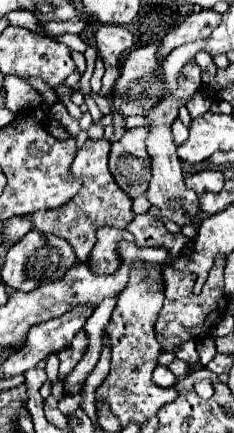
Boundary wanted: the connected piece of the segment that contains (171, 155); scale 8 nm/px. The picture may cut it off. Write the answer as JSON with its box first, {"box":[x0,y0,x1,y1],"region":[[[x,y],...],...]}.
{"box":[146,61,202,227],"region":[[[194,61],[188,63],[182,69],[182,73],[178,75],[178,89],[172,95],[164,95],[162,101],[154,109],[150,109],[146,113],[146,117],[152,119],[152,125],[148,127],[150,135],[146,139],[146,147],[148,147],[148,153],[152,157],[152,179],[150,179],[150,187],[148,187],[148,201],[154,207],[160,209],[162,221],[174,221],[180,227],[188,225],[192,221],[192,217],[196,215],[196,211],[198,211],[198,195],[194,191],[186,189],[186,185],[184,185],[182,161],[176,155],[176,145],[174,145],[174,139],[172,139],[172,133],[170,133],[170,125],[178,117],[178,109],[182,105],[186,105],[196,93],[200,93],[200,89],[202,89],[200,75],[202,75],[200,67]]]}

